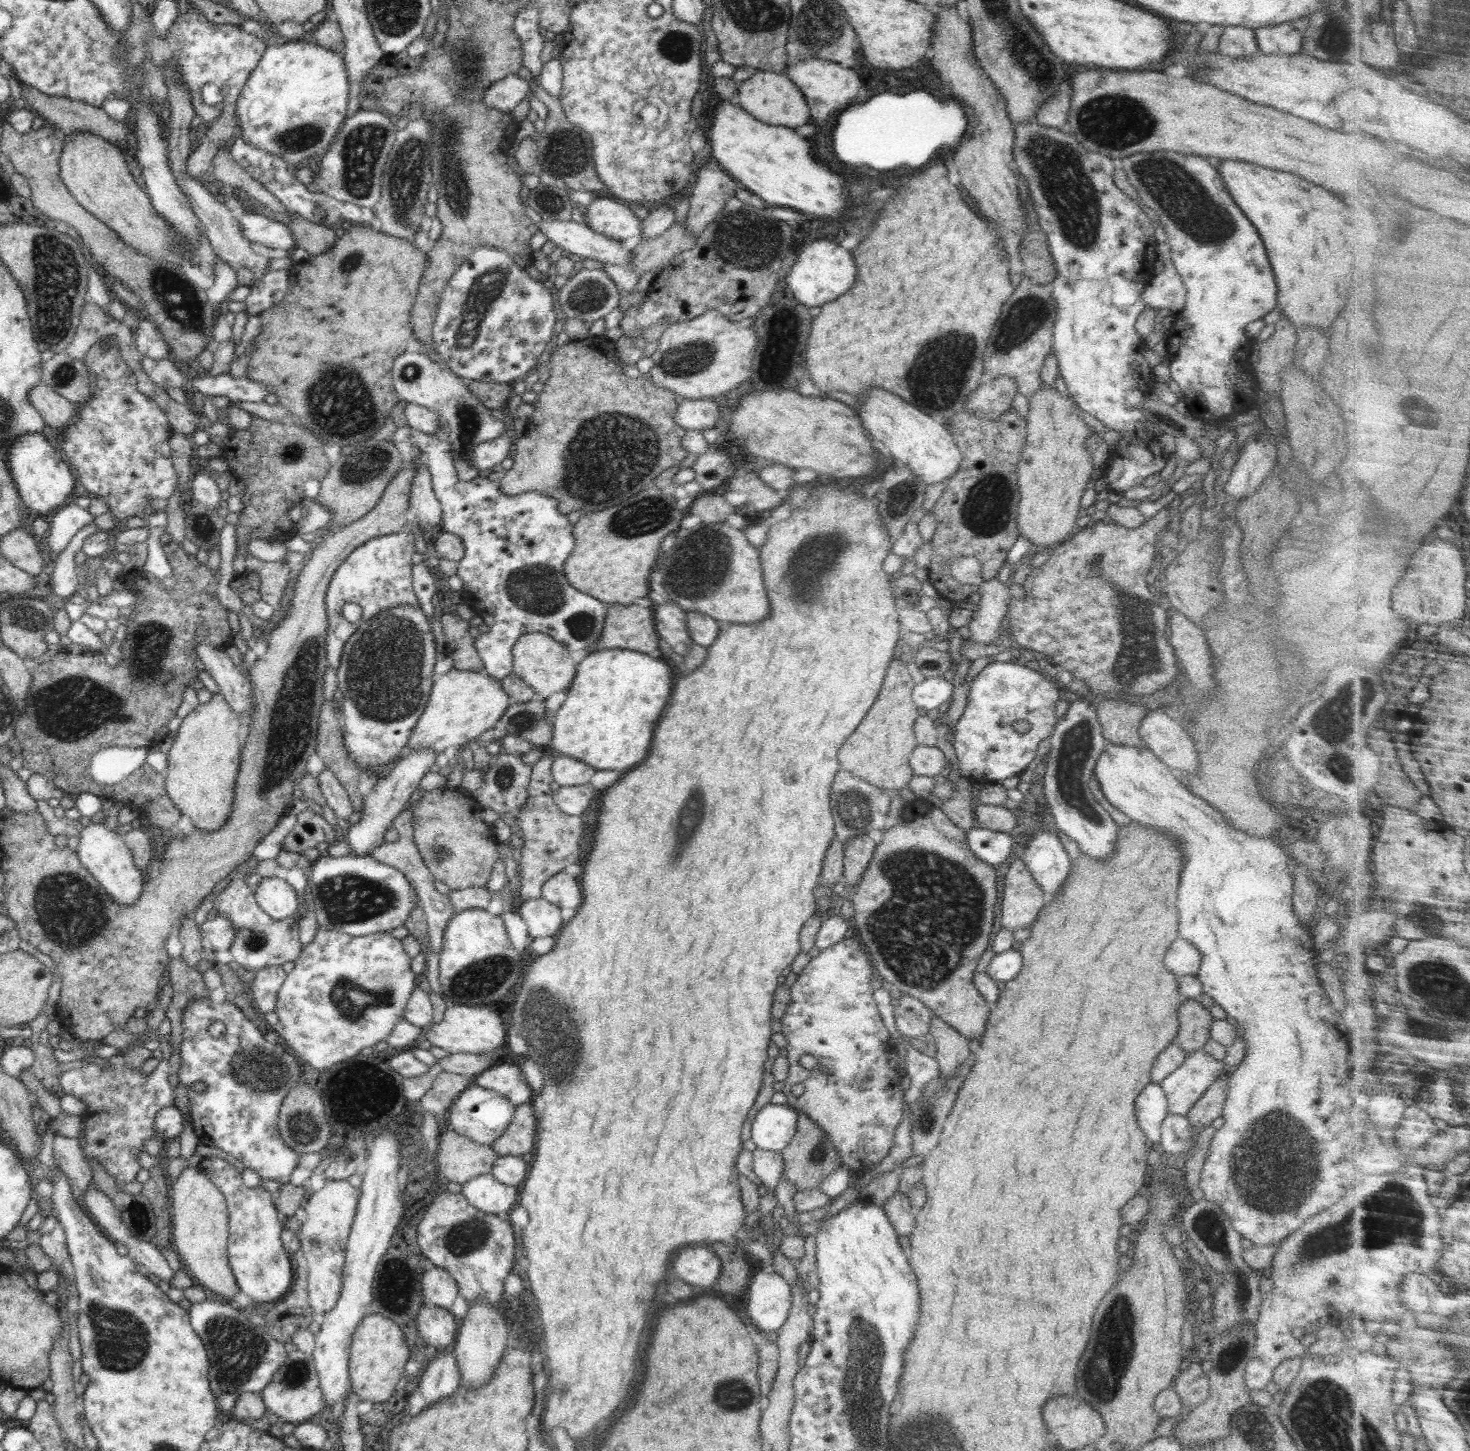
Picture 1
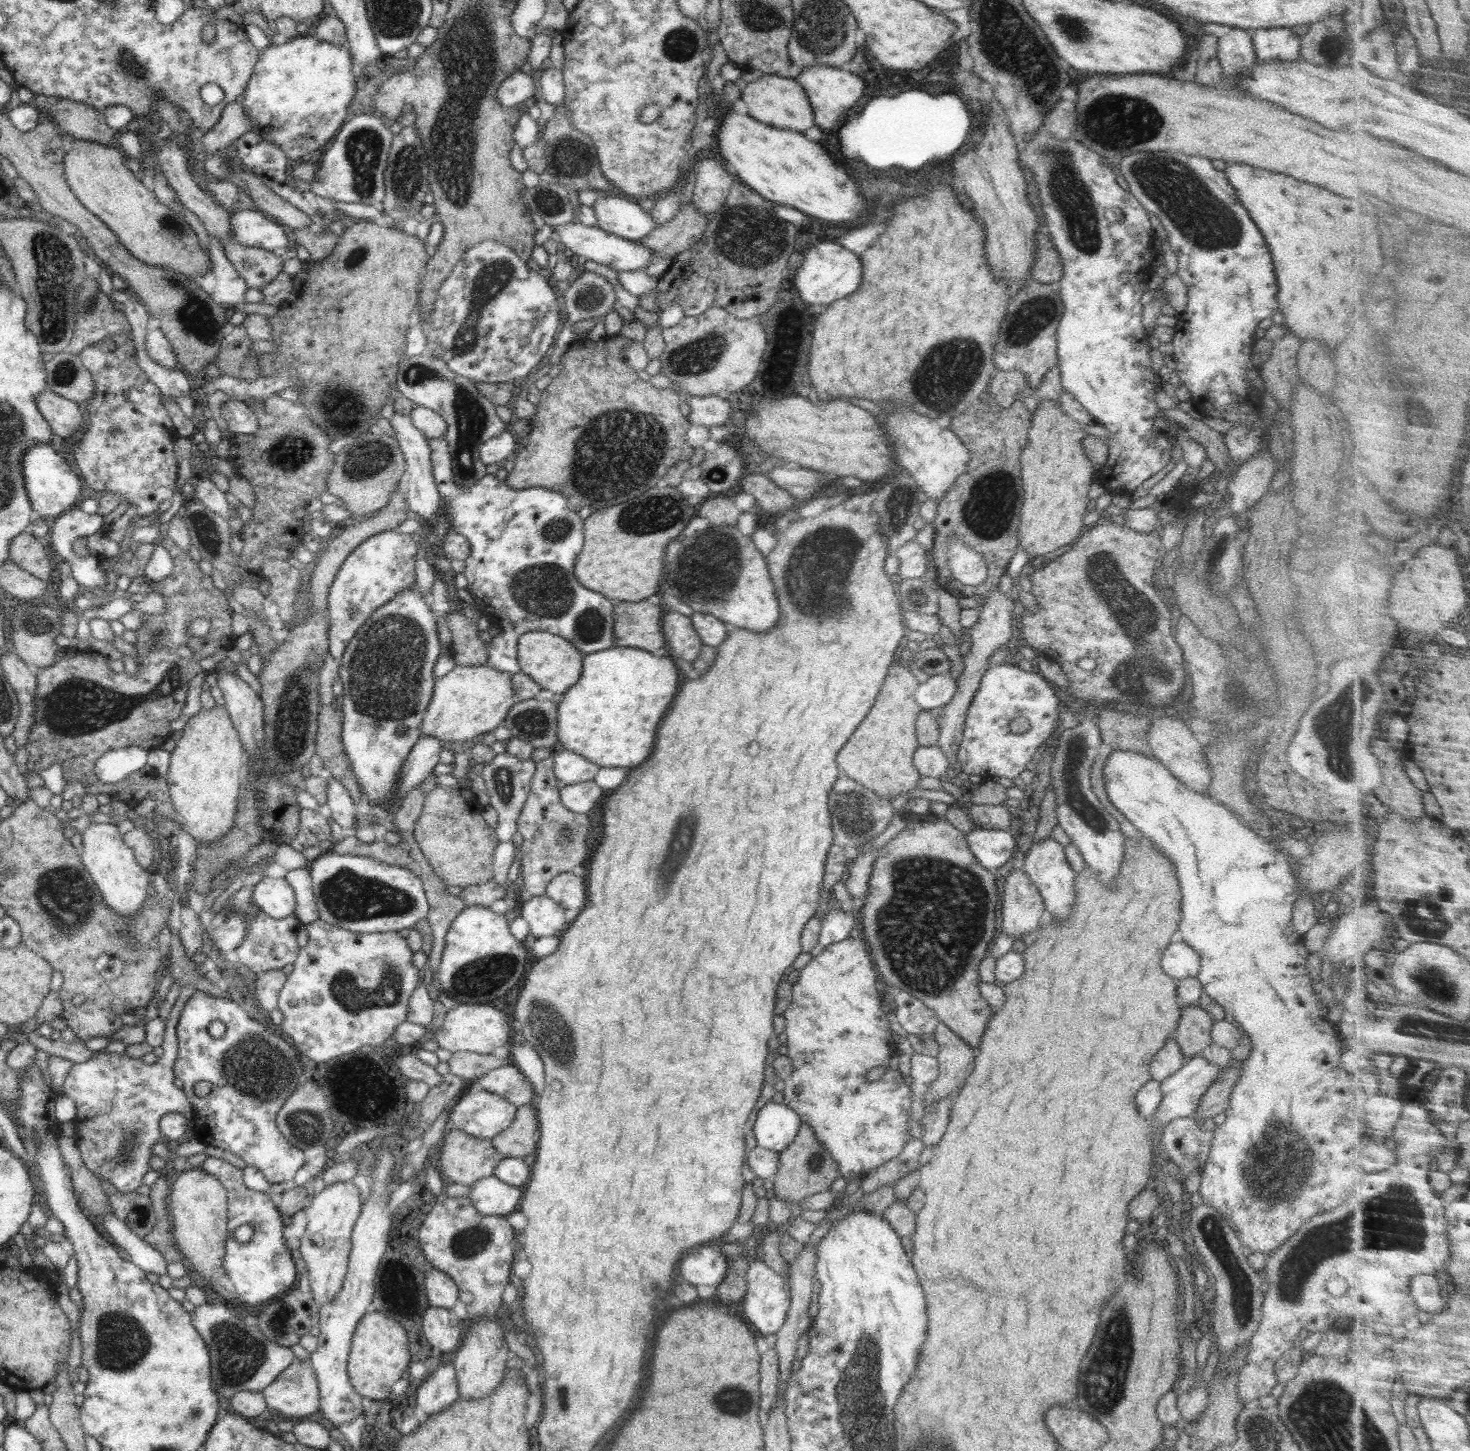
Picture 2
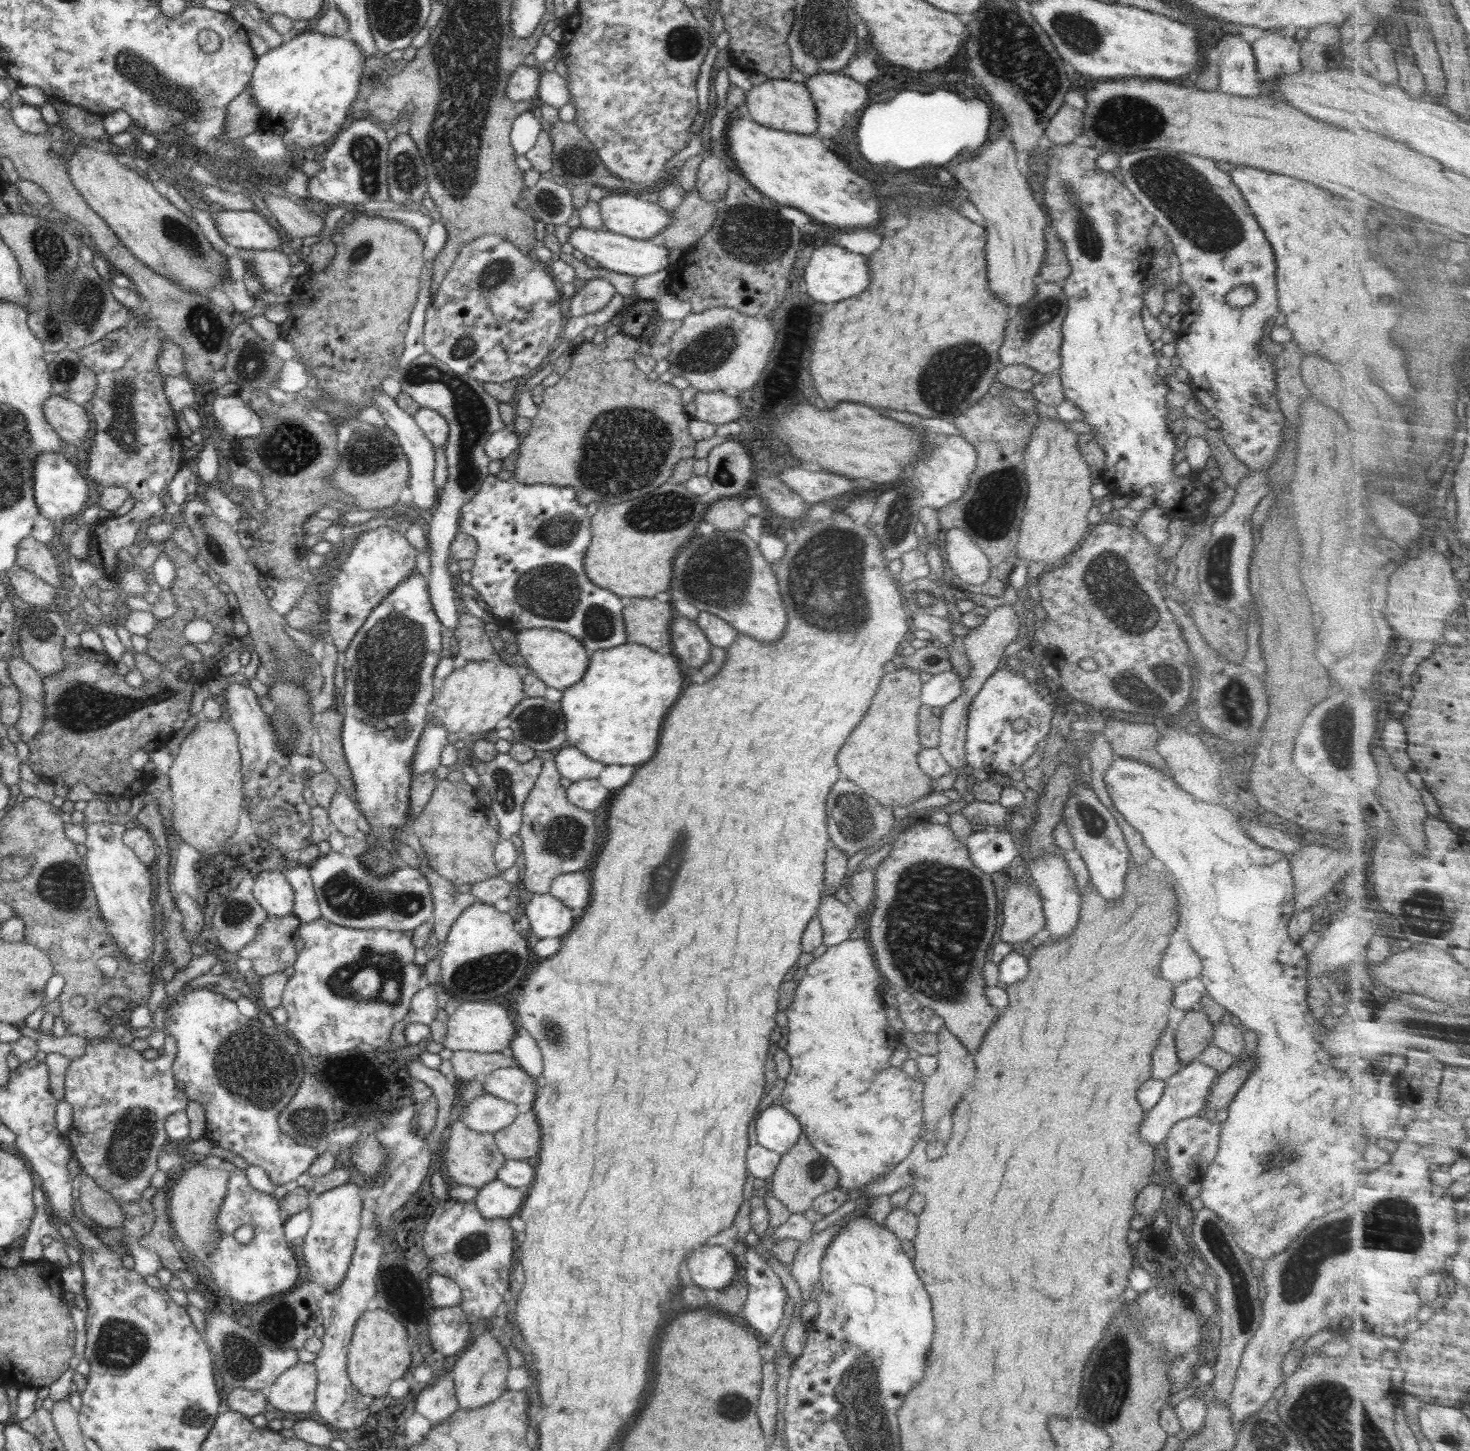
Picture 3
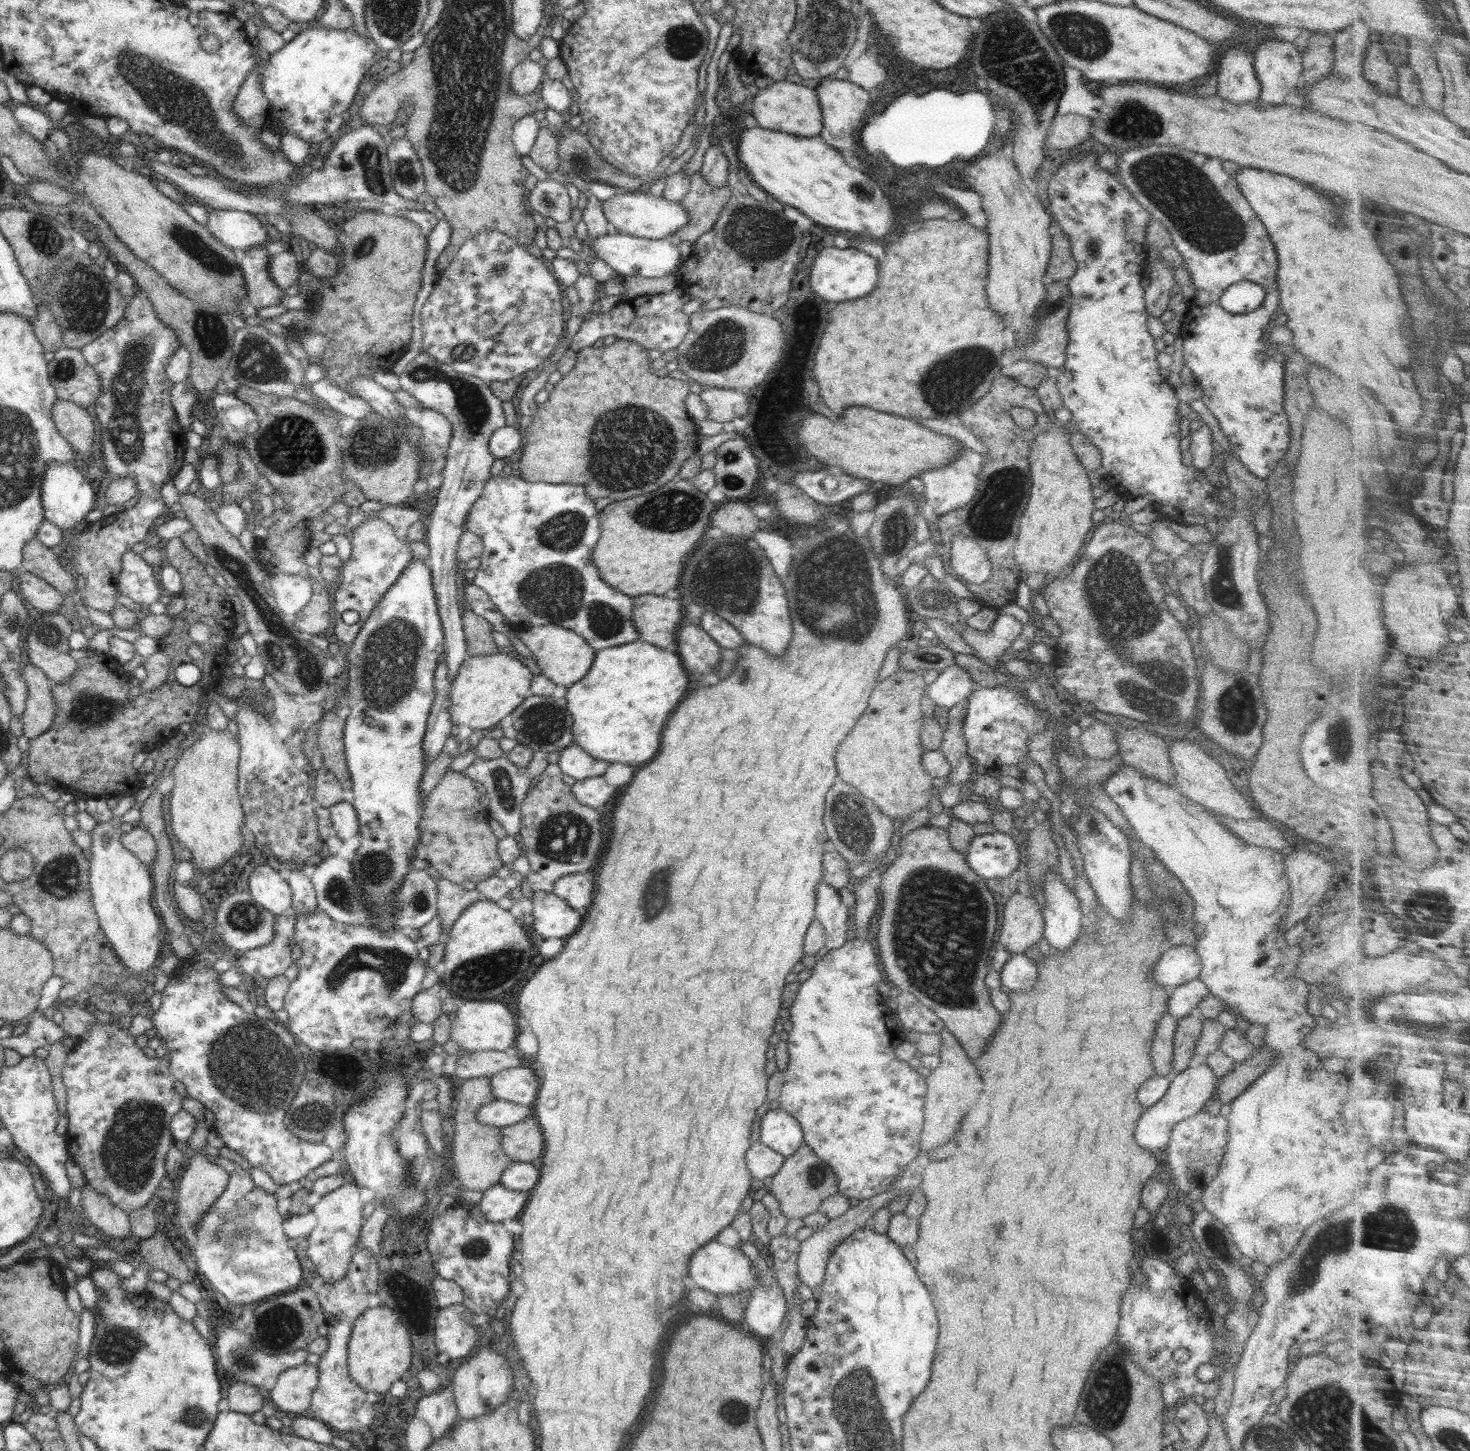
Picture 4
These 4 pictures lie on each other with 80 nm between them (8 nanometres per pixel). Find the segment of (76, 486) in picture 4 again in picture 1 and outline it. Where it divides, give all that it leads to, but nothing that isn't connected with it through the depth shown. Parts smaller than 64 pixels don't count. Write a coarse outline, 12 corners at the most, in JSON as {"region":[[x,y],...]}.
{"region":[[40,434],[7,448],[22,504],[37,515],[62,508],[74,476]]}

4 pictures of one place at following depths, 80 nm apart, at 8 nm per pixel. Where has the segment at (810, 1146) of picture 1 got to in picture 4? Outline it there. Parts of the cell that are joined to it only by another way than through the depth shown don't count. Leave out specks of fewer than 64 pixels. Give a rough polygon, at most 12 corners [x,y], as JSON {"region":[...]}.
{"region":[[805,1142],[772,1177],[789,1218],[838,1193],[837,1174]]}

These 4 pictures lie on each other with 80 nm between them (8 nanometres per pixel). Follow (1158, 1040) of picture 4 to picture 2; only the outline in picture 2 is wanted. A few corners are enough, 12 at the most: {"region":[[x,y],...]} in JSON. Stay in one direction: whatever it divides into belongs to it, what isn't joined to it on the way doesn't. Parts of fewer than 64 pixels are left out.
{"region":[[1174,1032],[1150,1062],[1151,1078],[1159,1082],[1186,1061]]}

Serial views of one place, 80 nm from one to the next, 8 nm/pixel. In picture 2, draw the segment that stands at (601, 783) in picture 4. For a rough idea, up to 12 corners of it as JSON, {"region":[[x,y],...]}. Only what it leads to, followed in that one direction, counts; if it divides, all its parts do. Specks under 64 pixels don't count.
{"region":[[593,780],[560,789],[560,802],[572,812],[588,813],[604,796]]}

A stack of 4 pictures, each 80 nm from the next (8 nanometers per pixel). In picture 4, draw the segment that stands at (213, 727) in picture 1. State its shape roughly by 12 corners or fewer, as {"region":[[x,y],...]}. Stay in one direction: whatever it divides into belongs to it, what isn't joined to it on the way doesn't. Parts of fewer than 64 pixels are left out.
{"region":[[206,726],[171,770],[174,837],[204,876],[244,844],[240,747]]}

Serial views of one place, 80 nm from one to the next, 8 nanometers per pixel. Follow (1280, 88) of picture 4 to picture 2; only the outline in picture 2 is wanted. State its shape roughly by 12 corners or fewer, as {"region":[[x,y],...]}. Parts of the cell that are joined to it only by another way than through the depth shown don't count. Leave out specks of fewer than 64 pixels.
{"region":[[1288,27],[1256,29],[1258,60],[1301,58],[1299,36]]}

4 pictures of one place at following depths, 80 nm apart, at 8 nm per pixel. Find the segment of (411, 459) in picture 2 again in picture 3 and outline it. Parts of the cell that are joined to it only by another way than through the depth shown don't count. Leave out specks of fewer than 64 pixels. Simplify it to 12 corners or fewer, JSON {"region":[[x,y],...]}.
{"region":[[372,391],[408,459],[407,487],[422,511],[435,507],[435,448],[413,416]]}

